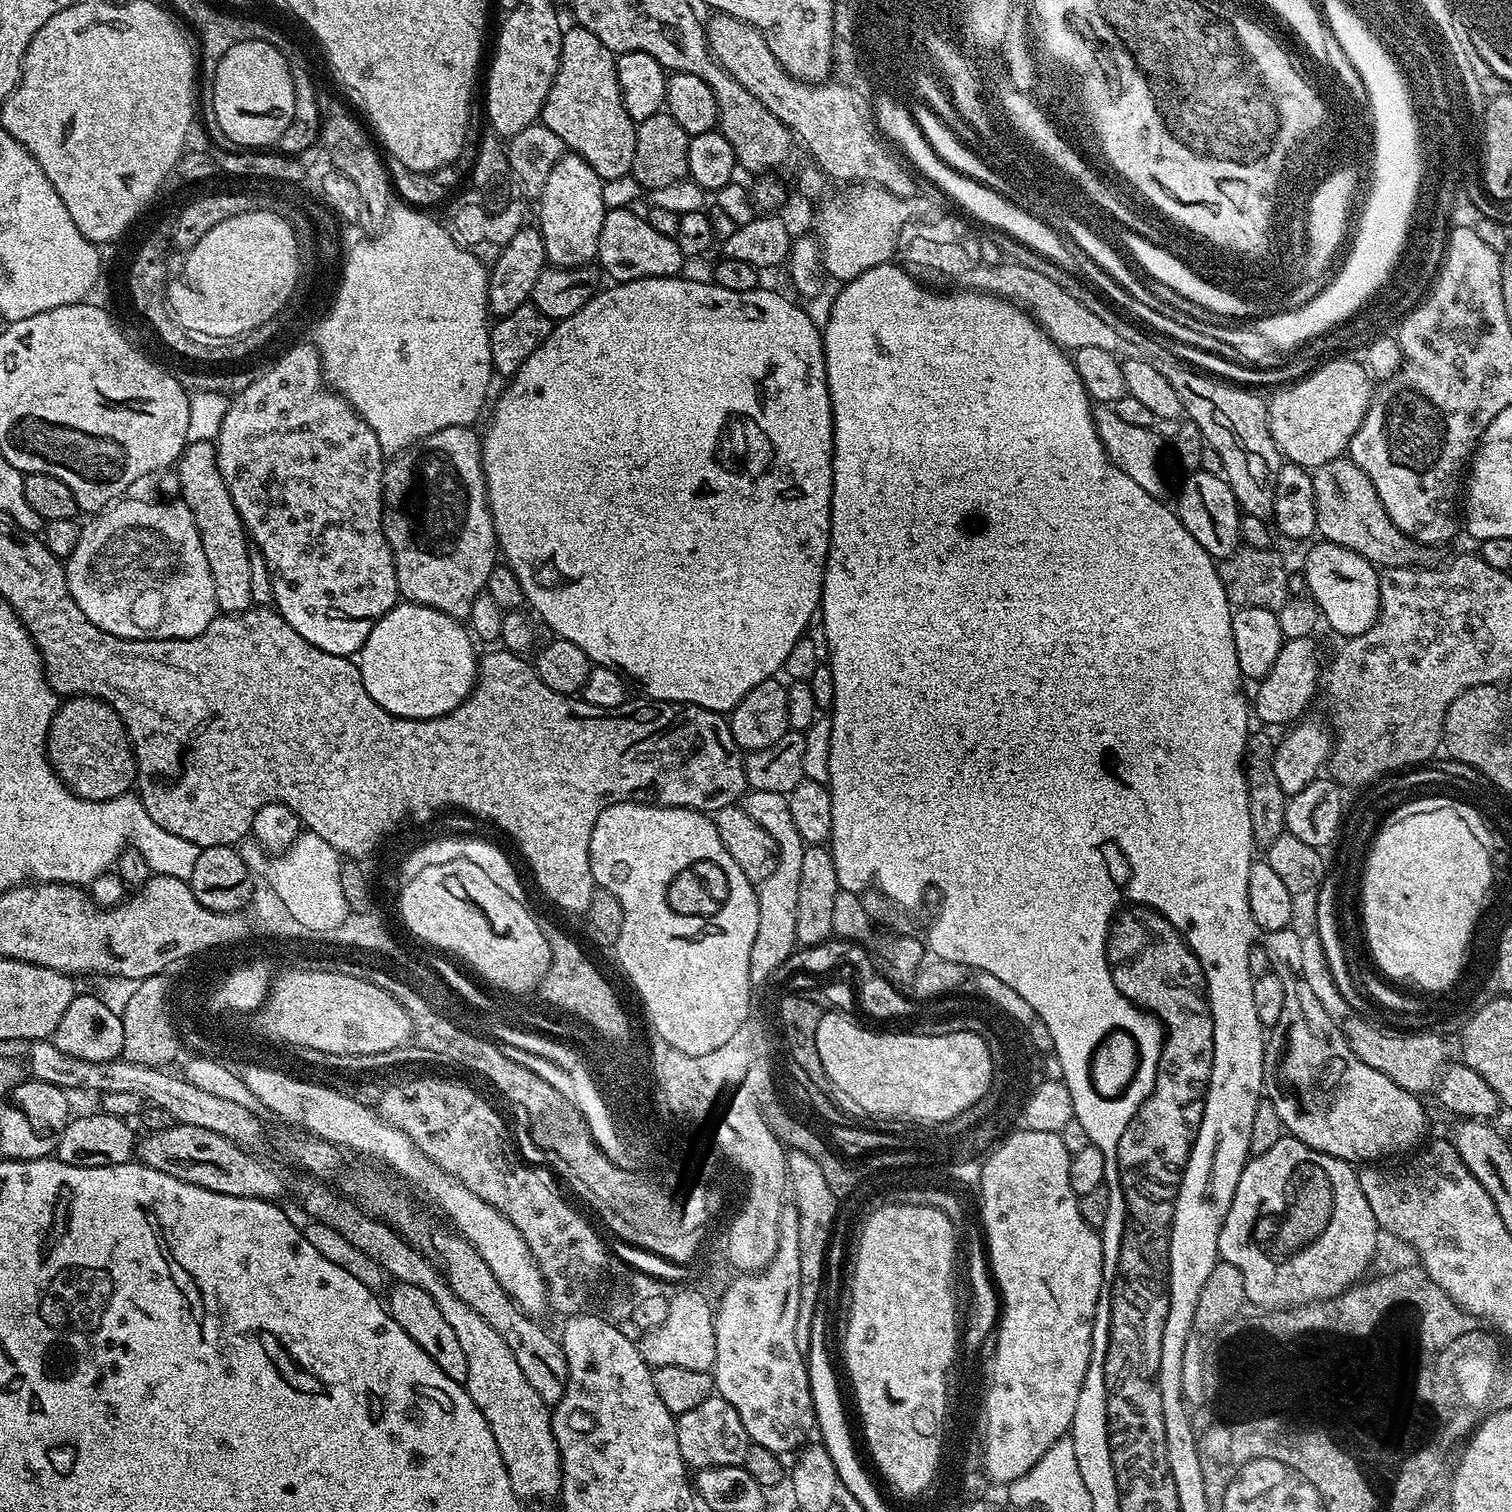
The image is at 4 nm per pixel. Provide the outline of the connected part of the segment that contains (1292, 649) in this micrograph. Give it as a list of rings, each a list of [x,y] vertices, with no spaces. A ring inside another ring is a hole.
[[[1312,636],[1285,640],[1282,650],[1278,650],[1278,658],[1274,658],[1274,666],[1270,666],[1270,674],[1255,685],[1254,716],[1261,720],[1261,725],[1288,724],[1299,721],[1300,716],[1308,708],[1308,703],[1316,696],[1316,683],[1322,680],[1322,664],[1316,657],[1316,644]]]

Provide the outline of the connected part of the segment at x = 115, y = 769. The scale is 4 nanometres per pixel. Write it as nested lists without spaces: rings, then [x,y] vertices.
[[[73,696],[57,707],[48,731],[48,760],[52,763],[52,770],[60,776],[60,781],[84,800],[116,800],[131,793],[136,784],[136,753],[132,750],[128,731],[124,729],[118,713],[97,696]]]

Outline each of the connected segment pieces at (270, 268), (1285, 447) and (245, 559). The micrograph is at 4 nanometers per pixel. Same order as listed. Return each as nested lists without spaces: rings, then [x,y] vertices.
[[[257,211],[226,218],[226,222],[218,222],[210,234],[202,237],[198,246],[188,251],[183,257],[180,277],[177,280],[175,277],[166,288],[168,305],[172,307],[178,323],[202,334],[225,338],[227,335],[239,334],[240,328],[252,328],[260,324],[264,316],[272,316],[272,312],[280,308],[280,300],[288,296],[288,288],[292,288],[292,279],[296,276],[293,232],[288,232],[288,220],[280,215],[279,211]]]
[[[1328,358],[1291,386],[1273,391],[1276,393],[1272,400],[1270,396],[1267,401],[1270,434],[1287,463],[1315,470],[1326,462],[1341,459],[1372,407],[1374,381],[1363,363],[1356,358],[1334,359],[1338,360]]]
[[[210,440],[191,441],[179,458],[179,468],[179,495],[190,514],[194,514],[194,522],[202,538],[202,550],[206,550],[206,562],[210,562],[216,607],[224,614],[244,612],[254,604],[250,592],[250,537],[230,498],[230,490],[226,490],[226,482],[218,466],[215,443]]]

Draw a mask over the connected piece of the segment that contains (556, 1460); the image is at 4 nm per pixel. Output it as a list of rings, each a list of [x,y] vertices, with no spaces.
[[[310,1182],[300,1192],[300,1200],[304,1208],[316,1220],[321,1220],[328,1228],[333,1228],[348,1244],[353,1244],[364,1256],[377,1260],[394,1280],[416,1285],[426,1290],[438,1308],[442,1310],[442,1318],[450,1322],[450,1328],[458,1337],[462,1351],[466,1353],[466,1370],[468,1378],[466,1387],[474,1406],[482,1410],[482,1418],[490,1426],[490,1434],[494,1434],[494,1442],[498,1442],[498,1454],[502,1454],[502,1462],[506,1466],[506,1474],[510,1478],[510,1486],[521,1501],[528,1502],[535,1496],[544,1496],[545,1501],[552,1502],[560,1495],[562,1470],[560,1469],[560,1451],[552,1429],[552,1414],[549,1405],[526,1382],[526,1374],[522,1374],[522,1366],[518,1366],[518,1358],[506,1346],[502,1334],[478,1314],[444,1280],[444,1274],[425,1253],[411,1248],[389,1224],[367,1216],[357,1208],[351,1199],[341,1198],[332,1192],[327,1183]]]

